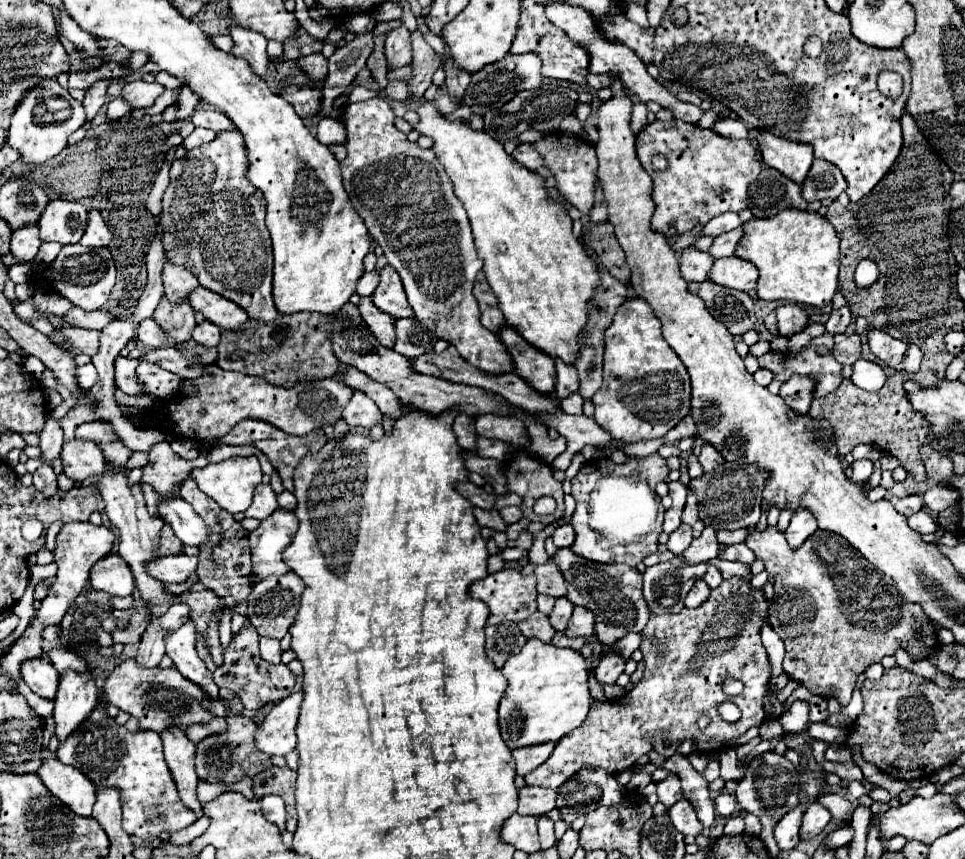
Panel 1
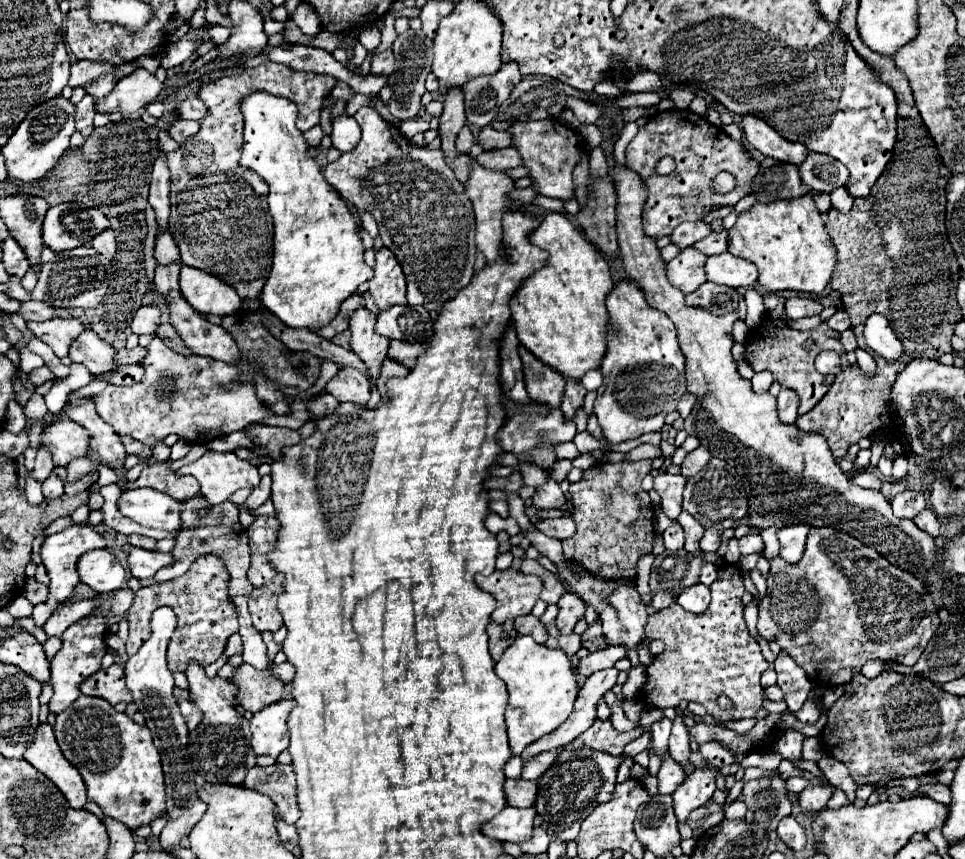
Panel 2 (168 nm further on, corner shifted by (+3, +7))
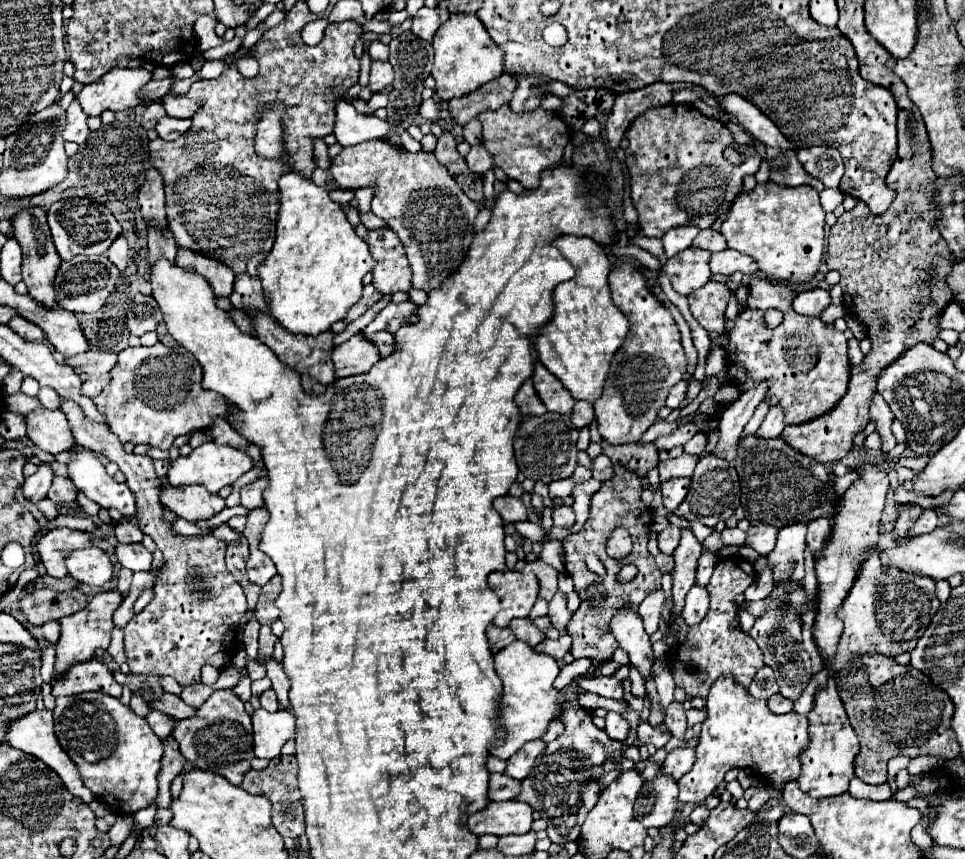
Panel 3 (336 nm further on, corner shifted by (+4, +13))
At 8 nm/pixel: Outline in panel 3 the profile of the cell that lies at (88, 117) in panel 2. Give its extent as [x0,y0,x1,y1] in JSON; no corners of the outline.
[62,98,90,144]

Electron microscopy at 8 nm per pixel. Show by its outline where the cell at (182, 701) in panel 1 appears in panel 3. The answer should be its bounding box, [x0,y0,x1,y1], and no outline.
[52,658,122,698]

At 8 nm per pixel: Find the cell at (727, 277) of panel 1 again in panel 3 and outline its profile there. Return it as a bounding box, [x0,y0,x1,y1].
[710,250,758,276]

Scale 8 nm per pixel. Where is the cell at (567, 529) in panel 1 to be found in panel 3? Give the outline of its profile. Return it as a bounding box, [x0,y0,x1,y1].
[544,498,574,528]

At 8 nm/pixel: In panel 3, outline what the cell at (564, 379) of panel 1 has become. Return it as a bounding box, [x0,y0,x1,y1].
[570,400,594,428]

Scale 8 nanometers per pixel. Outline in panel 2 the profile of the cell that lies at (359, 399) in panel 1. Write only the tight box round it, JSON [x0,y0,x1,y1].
[325,368,371,406]

